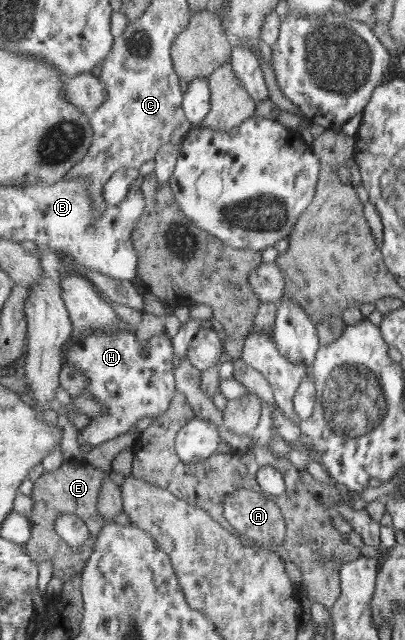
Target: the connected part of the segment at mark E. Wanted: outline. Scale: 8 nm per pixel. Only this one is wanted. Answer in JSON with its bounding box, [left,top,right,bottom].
[27,462,106,584]

